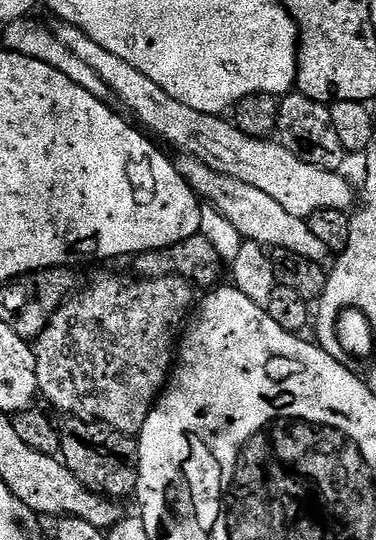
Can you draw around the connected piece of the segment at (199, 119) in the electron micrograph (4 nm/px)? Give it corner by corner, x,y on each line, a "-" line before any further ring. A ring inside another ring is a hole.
57,23
54,31
58,42
62,42
62,46
70,50
70,54
82,58
82,62
86,62
86,66
90,66
90,70
94,70
94,74
98,74
102,82
106,82
109,93
113,97
117,96
136,115
135,123
145,133
151,134
157,141
165,140
170,147
177,148
177,153
190,155
218,174
226,174
230,178
236,178
238,182
244,182
246,186
254,186
255,189
270,194
270,198
274,198
278,206
295,216
307,218
313,216
319,208
333,208
344,212
353,207
354,188
352,190
340,177
342,175
339,171
320,169
300,161
275,139
248,136
223,115
211,116
205,112
190,110
190,106
182,106
182,102
170,98
170,94
166,94
166,90
162,90
158,82
150,82
146,74
134,70
130,62
122,62
118,54
102,50
102,46
94,42
94,38
72,24

